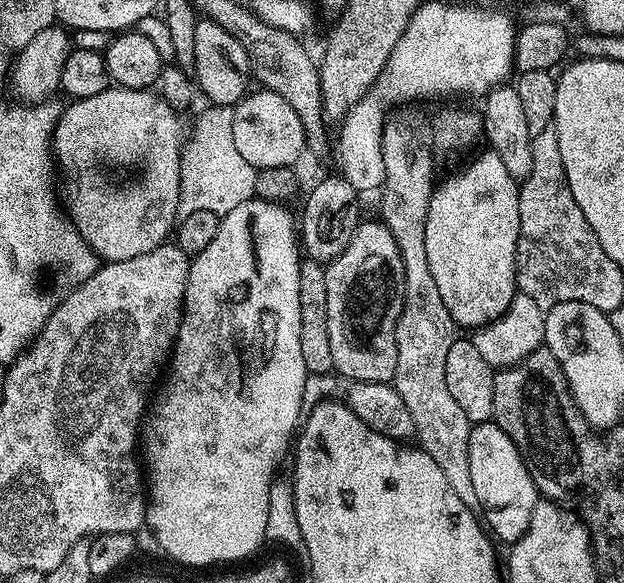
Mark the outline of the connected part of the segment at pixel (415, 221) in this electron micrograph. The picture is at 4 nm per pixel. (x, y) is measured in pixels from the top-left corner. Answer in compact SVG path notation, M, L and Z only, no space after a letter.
M396 116L385 123L380 145L386 176L378 196L378 216L398 246L404 271L404 305L396 323L398 366L394 386L414 418L419 447L442 469L446 482L450 482L450 490L458 494L467 508L476 510L480 503L470 479L468 457L472 425L446 386L446 354L458 339L458 325L450 318L450 310L446 310L442 294L438 294L438 286L434 286L434 274L430 274L430 265L426 263L426 214L434 187L434 141L427 123L416 124L412 116Z

